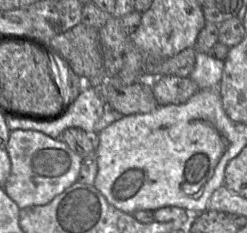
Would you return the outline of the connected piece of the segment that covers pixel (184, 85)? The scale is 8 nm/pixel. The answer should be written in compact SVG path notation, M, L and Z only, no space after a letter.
M164 75L156 77L152 82L158 105L183 103L198 90L198 85L189 76Z

